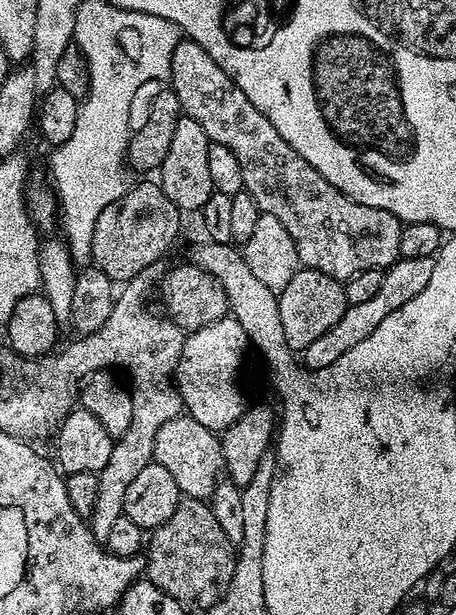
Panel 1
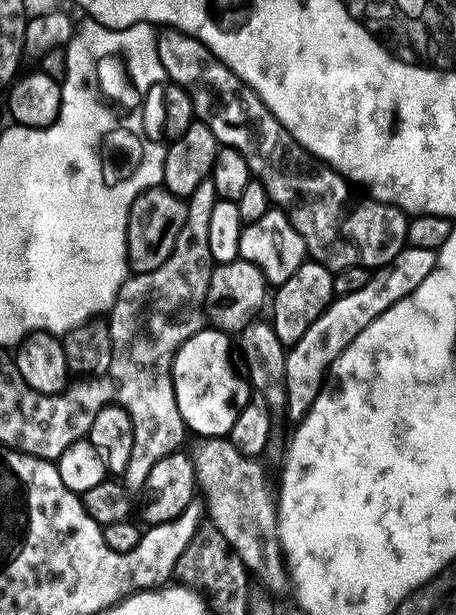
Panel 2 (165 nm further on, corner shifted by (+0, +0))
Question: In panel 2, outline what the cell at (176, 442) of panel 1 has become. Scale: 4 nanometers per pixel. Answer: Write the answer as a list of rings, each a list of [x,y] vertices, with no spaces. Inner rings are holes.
[[[204,438],[200,445],[190,452],[192,466],[196,471],[196,486],[206,509],[211,527],[216,528],[226,542],[242,558],[245,568],[253,577],[256,576],[272,592],[289,591],[288,570],[284,563],[284,553],[280,551],[280,525],[276,523],[276,506],[278,503],[274,490],[268,487],[268,476],[264,473],[261,461],[244,456],[227,438]]]

